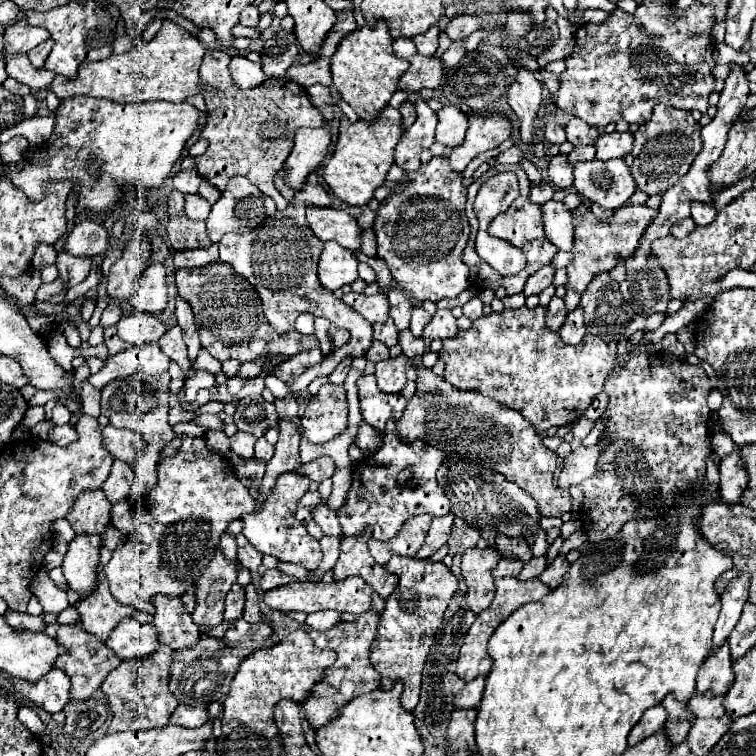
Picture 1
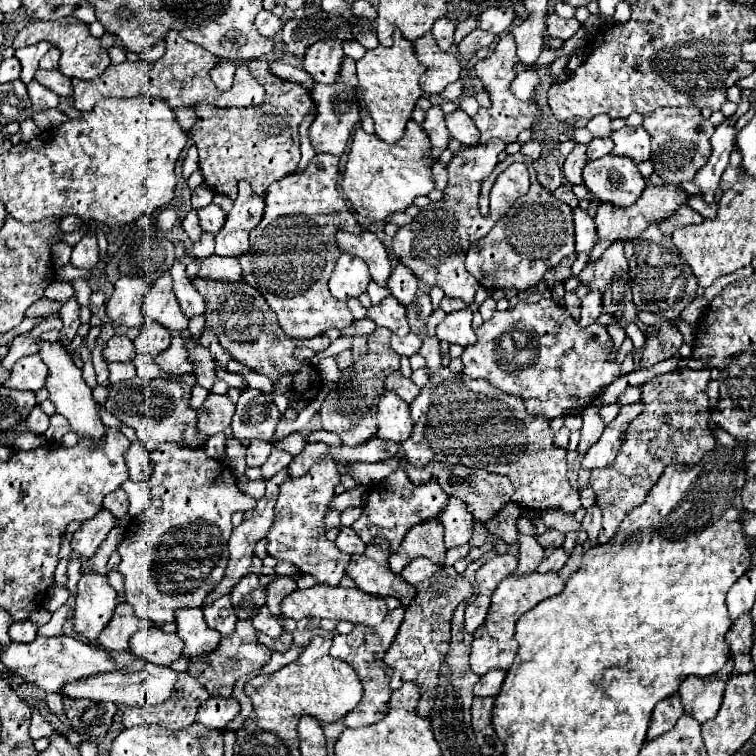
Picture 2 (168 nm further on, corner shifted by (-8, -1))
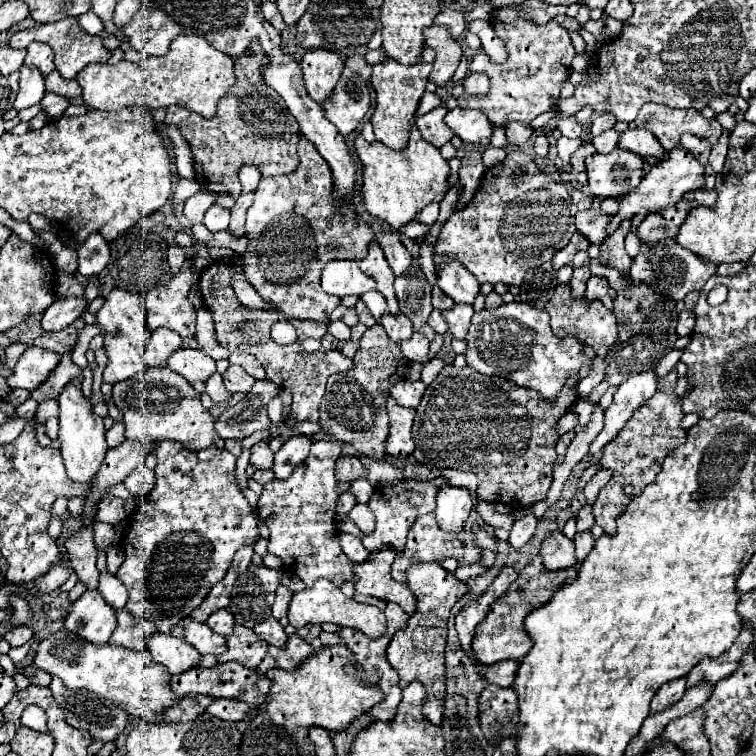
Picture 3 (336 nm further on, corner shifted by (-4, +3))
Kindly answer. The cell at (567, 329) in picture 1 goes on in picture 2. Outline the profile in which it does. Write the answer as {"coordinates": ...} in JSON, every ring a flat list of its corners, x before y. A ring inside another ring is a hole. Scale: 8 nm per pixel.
{"coordinates":[[590,291,590,293,582,299,580,325,592,325,602,311,604,311,604,309,602,309,602,295,600,295,600,291]]}

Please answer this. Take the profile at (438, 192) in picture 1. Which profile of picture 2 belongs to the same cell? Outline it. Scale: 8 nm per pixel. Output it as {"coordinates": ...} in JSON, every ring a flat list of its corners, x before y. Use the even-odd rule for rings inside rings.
{"coordinates":[[490,139,484,145,460,149,448,165,450,181,444,199,422,209,418,219,406,227,400,227,392,241,392,253,398,257,398,261,404,261,404,265,408,265,426,287,438,285,448,297,458,297,466,305,474,301,474,293,478,289,478,281,464,267,468,245,476,241,476,237,484,237,484,233,488,233,494,225,490,217,480,215,480,183,492,173,498,163,498,153,504,149,506,143,500,139]]}

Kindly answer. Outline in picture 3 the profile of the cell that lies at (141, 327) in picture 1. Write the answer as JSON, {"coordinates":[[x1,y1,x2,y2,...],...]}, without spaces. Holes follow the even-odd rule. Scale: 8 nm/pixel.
{"coordinates":[[156,329,150,333,150,341,144,349,144,361,148,367,166,367,166,359,172,351,182,347,182,337,170,329]]}

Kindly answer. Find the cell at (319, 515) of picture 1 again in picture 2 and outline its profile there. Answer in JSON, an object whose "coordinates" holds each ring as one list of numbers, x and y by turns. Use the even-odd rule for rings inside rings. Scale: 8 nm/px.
{"coordinates":[[342,527,342,531,340,531,340,535,338,535,338,539,336,539,336,547,342,551,342,553,356,553,356,555,360,555,360,553,364,553,364,549,366,549,366,545,362,543,362,539,356,535,356,531,352,529,352,527]]}

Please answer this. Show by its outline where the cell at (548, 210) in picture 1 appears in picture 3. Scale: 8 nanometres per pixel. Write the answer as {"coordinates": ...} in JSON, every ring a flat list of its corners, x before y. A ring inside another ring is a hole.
{"coordinates":[[588,209,576,213,576,229,580,235,584,235,592,245,600,245,606,237,606,225,612,217,604,215,600,211]]}

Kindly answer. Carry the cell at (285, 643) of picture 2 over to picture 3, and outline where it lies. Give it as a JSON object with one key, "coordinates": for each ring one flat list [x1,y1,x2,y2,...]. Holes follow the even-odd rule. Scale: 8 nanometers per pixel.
{"coordinates":[[290,635,288,643,284,649,276,649,276,647,268,647,268,653,276,659,276,665,282,669,294,669,296,665,300,665,308,655,312,655,316,649,308,643,304,643,300,637]]}

